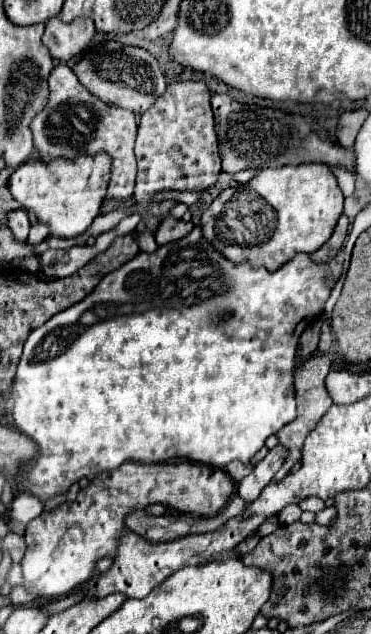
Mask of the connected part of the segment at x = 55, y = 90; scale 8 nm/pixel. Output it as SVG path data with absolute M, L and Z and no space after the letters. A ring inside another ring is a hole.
M58 65L50 73L50 99L44 111L32 121L34 145L40 151L44 163L54 159L74 161L80 155L98 155L106 153L112 159L112 179L106 191L106 199L126 201L132 197L134 181L136 181L136 157L134 157L134 141L136 141L136 119L134 113L120 107L110 107L102 103L98 97L90 95L86 87L78 81L74 71L68 65Z

